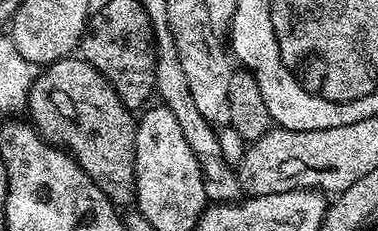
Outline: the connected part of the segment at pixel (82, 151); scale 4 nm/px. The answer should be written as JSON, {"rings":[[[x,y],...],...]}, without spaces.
{"rings":[[[82,57],[60,59],[42,71],[45,72],[34,81],[29,91],[32,126],[45,142],[68,151],[83,173],[103,189],[114,207],[132,208],[137,193],[133,162],[138,120],[134,112],[119,99],[119,94],[103,73]]]}

